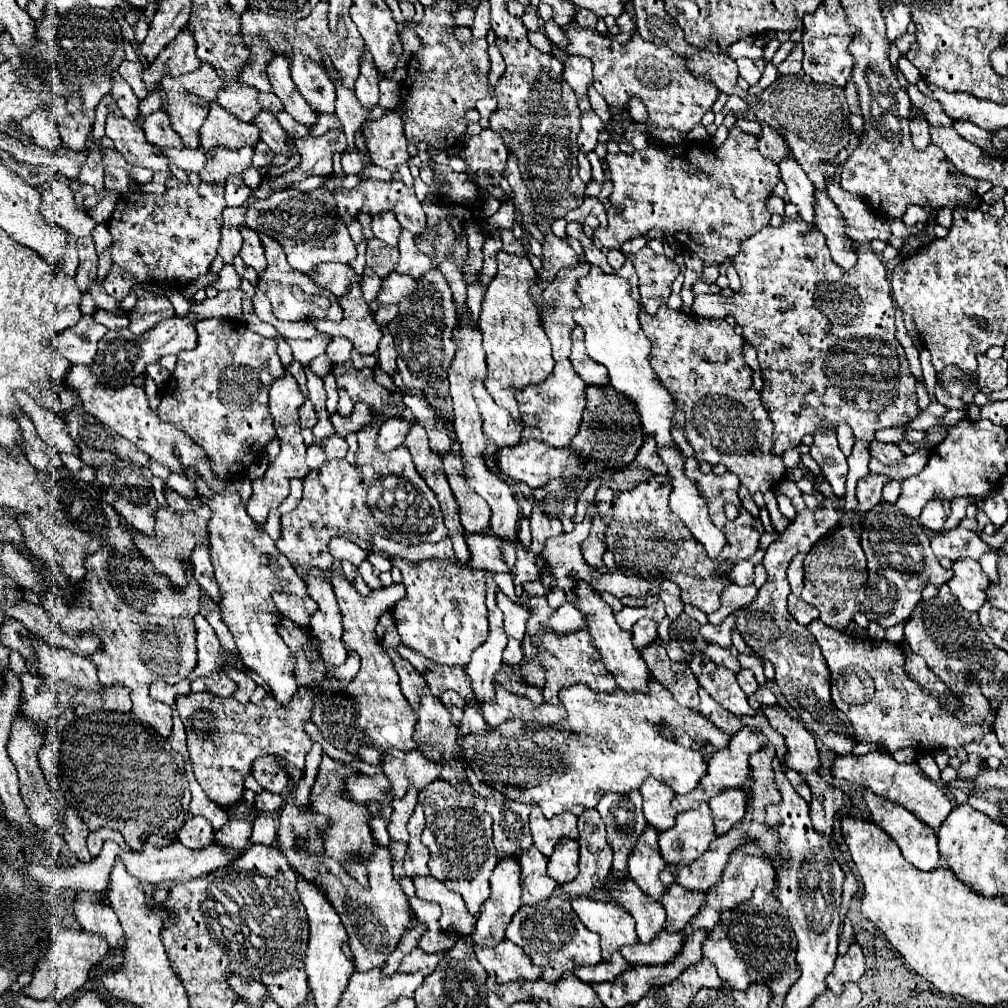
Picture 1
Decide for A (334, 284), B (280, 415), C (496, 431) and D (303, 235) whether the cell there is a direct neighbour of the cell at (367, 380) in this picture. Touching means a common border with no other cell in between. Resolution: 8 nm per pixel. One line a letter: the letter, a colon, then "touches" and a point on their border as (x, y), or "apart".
A: apart
B: apart
C: apart
D: apart

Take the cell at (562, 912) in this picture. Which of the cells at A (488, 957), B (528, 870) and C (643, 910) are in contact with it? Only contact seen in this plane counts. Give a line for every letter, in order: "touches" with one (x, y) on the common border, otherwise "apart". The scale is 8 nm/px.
A: touches (526, 954)
B: touches (539, 900)
C: apart

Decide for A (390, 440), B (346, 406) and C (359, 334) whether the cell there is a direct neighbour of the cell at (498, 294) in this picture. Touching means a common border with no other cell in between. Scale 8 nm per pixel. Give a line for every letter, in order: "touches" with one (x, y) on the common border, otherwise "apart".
A: apart
B: apart
C: apart

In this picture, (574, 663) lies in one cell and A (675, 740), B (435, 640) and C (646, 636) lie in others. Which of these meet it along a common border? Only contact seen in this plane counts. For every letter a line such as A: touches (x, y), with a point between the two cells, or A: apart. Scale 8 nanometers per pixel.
A: touches (584, 684)
B: apart
C: apart

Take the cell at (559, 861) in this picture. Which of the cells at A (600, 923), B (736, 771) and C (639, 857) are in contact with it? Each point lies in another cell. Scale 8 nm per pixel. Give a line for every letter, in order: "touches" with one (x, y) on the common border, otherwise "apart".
A: apart
B: apart
C: apart

